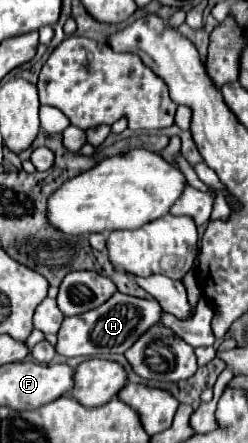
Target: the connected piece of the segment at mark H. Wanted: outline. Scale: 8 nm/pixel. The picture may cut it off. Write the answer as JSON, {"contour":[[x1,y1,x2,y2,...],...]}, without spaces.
{"contour":[[114,293,106,303,100,307,86,311,82,315,66,317,60,331,58,331,58,343,56,353,64,357,94,357,94,355,116,355,130,349,136,339,148,331,152,325,160,323,162,309,158,307,158,301,154,299,138,299,124,293]]}

